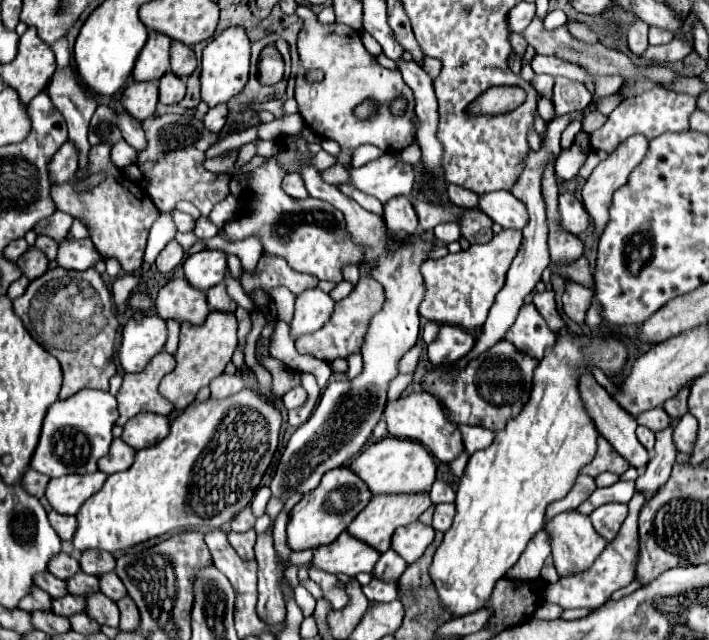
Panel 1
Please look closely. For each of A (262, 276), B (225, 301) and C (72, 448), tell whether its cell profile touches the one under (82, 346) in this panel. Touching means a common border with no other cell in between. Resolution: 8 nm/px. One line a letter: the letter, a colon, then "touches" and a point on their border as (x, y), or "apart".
A: apart
B: apart
C: touches (83, 390)

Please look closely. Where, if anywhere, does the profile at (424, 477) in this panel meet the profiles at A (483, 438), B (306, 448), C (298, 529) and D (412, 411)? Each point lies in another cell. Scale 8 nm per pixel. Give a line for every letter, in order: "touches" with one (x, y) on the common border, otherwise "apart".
A: apart
B: touches (358, 453)
C: touches (361, 479)
D: touches (415, 441)

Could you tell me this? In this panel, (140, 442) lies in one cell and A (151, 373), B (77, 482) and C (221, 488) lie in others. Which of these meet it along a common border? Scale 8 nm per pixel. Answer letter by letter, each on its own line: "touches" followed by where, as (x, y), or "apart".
A: touches (145, 412)
B: apart
C: touches (158, 441)

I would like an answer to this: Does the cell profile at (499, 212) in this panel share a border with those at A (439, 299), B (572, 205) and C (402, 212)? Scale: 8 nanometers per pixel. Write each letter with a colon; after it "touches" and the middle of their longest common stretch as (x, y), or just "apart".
A: touches (513, 228)
B: apart
C: apart

